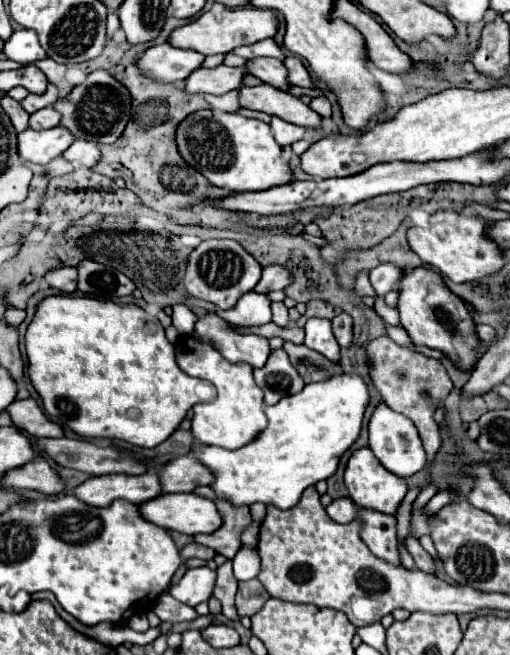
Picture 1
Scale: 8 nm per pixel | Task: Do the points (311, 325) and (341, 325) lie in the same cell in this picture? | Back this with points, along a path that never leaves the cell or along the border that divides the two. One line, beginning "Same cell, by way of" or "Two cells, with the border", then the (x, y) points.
Two cells, with the border (331, 321), (332, 332), (334, 333), (334, 336), (336, 337), (338, 344), (341, 346), (341, 349)

